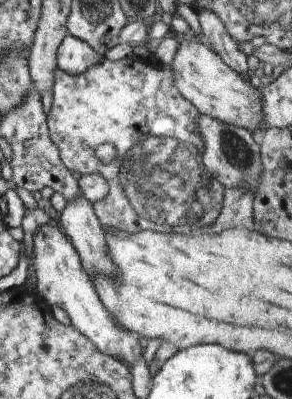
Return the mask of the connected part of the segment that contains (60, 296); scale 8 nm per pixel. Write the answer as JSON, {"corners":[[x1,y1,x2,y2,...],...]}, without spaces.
{"corners":[[43,224,33,234,31,255,33,255,33,271,36,276,36,286,33,289,39,299,43,299,47,306,57,305,63,309,69,317,70,325,81,335,85,335,99,353,125,361,131,366,136,363,142,353,137,337,117,327,117,322,103,307,87,273,83,271,75,248,56,225]]}

